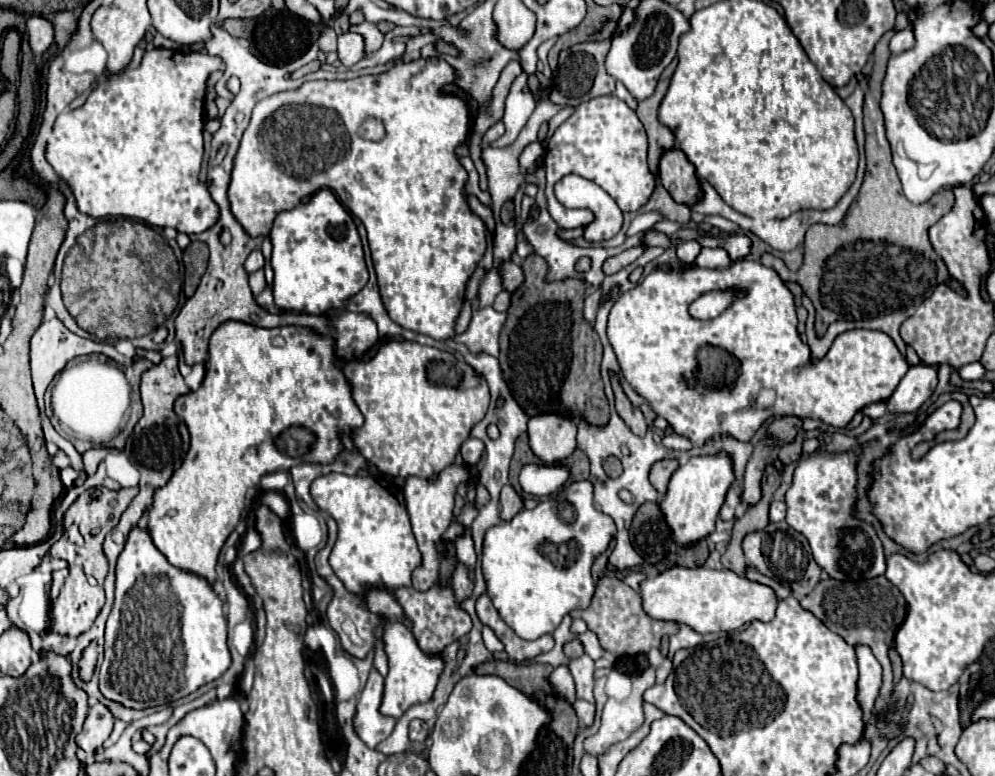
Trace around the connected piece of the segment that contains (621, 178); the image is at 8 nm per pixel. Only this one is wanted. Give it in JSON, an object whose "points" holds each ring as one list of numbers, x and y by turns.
{"points":[[615,95,589,99,587,103,581,103,575,109,575,113,553,133,553,137,547,143,545,171,547,171,547,185,545,185,547,207,549,215,553,217,559,229,587,227,593,221,593,213,589,209,565,209,555,199,553,187,567,173,577,173,585,179,595,181,615,199,615,203,623,213,639,211,655,191,655,177,649,173,647,167,645,129,637,113]]}

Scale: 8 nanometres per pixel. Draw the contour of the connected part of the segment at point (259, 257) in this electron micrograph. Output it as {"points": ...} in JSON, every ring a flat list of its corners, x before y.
{"points":[[255,249,255,251,251,251,251,255,249,255,247,261,245,261,245,271,247,271,247,273,253,273,253,271,257,271,257,269,263,269,263,265,265,265,263,253,261,253,261,249]]}

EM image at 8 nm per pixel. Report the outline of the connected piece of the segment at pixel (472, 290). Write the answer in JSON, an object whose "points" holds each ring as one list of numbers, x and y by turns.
{"points":[[477,267,477,271,473,273,473,277,469,279,469,283,467,283,467,293,465,293,465,297,469,299,469,301,473,301,475,297,477,297,477,291,479,291,479,285,481,285,481,279,485,277,485,269,481,269,481,267]]}

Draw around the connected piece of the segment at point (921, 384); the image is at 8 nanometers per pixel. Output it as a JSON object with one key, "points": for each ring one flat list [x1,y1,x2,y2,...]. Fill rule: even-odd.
{"points":[[927,365,909,367,901,379,897,391,887,399,887,411,895,415,905,415,917,411,933,393,937,385,937,371]]}

